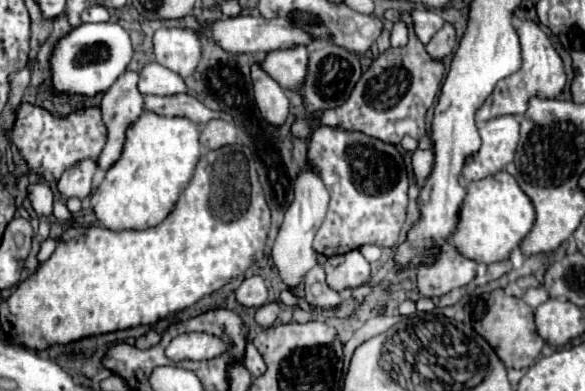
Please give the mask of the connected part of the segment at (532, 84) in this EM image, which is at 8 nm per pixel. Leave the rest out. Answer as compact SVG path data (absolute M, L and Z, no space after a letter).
M525 20L517 28L517 34L521 38L521 48L523 48L523 66L521 66L521 70L517 70L515 74L507 76L505 80L501 80L497 84L495 92L487 98L487 102L477 112L479 122L487 122L487 120L493 120L493 118L503 116L503 114L525 114L529 98L533 98L533 96L557 98L563 92L565 84L567 84L563 60L555 52L555 48L553 48L551 40L547 38L547 34L539 28L539 24L533 22L533 20Z

